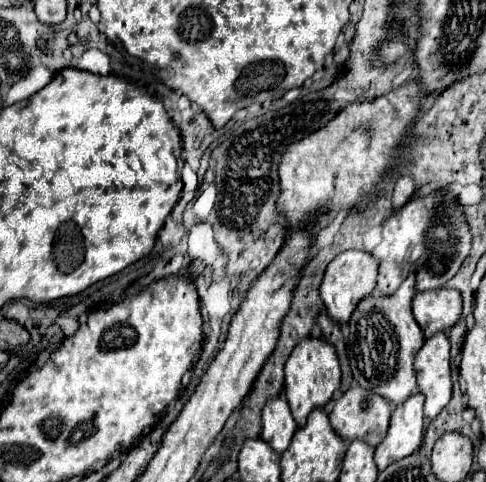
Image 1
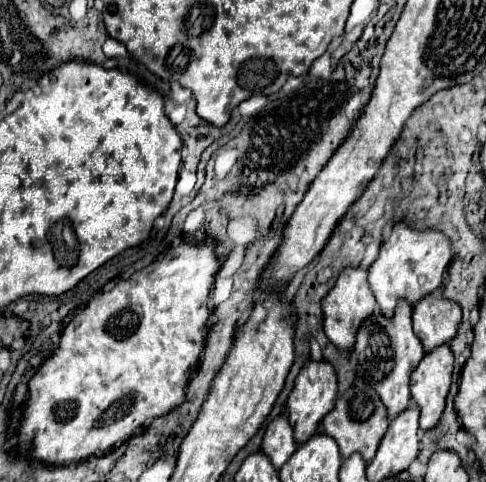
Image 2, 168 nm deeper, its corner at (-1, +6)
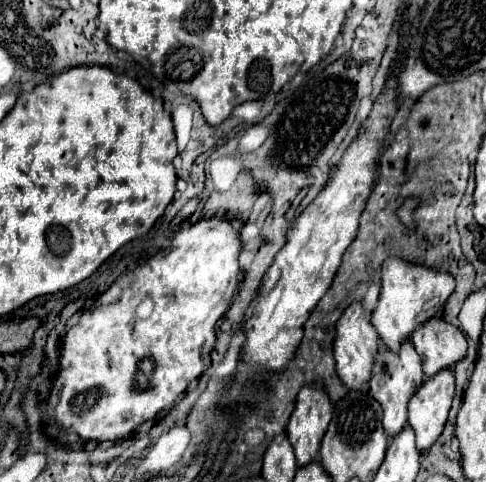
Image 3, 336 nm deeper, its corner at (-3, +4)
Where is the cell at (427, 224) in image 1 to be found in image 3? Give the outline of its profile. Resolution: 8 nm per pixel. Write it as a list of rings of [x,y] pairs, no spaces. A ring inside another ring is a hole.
[[[388,258],[382,266],[382,292],[378,308],[370,320],[384,346],[398,354],[402,342],[408,340],[414,330],[440,316],[452,288],[454,280],[452,276],[444,276],[444,272],[432,272],[432,268],[412,268],[412,264],[404,264],[400,258]]]

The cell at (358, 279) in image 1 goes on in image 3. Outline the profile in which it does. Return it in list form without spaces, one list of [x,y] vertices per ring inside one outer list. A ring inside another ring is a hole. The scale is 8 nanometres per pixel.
[[[360,304],[348,306],[348,310],[342,314],[342,318],[336,324],[336,338],[334,338],[334,358],[336,358],[336,374],[340,382],[354,392],[360,392],[364,384],[372,378],[372,366],[376,362],[378,352],[378,336],[376,330],[372,330],[372,322],[366,316],[364,308]]]

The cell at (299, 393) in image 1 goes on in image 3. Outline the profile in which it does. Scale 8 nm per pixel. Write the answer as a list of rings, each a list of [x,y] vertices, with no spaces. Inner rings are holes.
[[[304,386],[296,398],[296,408],[286,428],[298,466],[306,466],[316,460],[330,420],[332,404],[328,394],[324,390],[312,390],[310,386]]]

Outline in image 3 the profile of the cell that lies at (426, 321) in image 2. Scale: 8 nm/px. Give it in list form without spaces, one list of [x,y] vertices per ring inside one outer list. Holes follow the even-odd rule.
[[[430,320],[412,334],[412,344],[422,358],[424,376],[436,376],[440,370],[454,370],[466,358],[466,336],[446,320]]]

